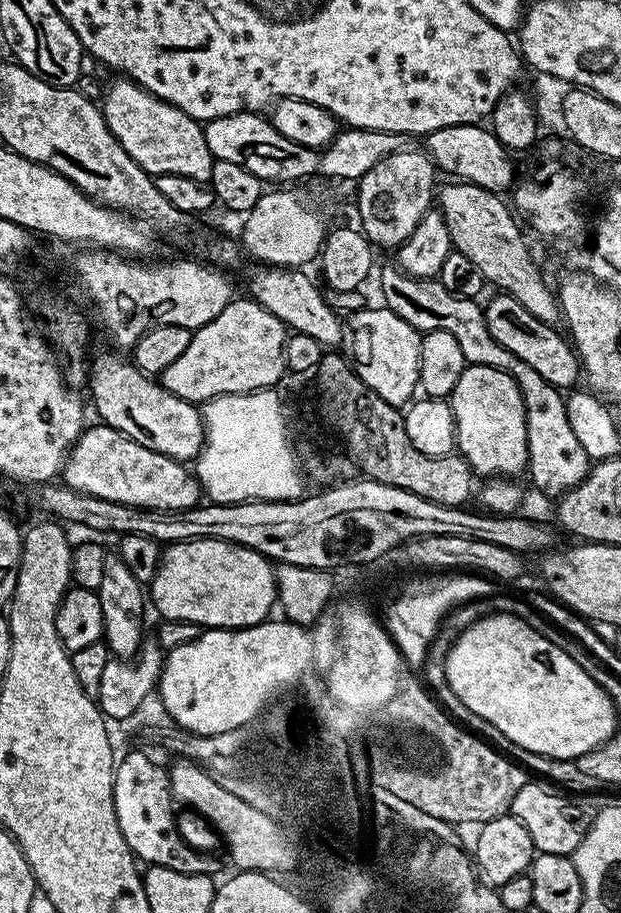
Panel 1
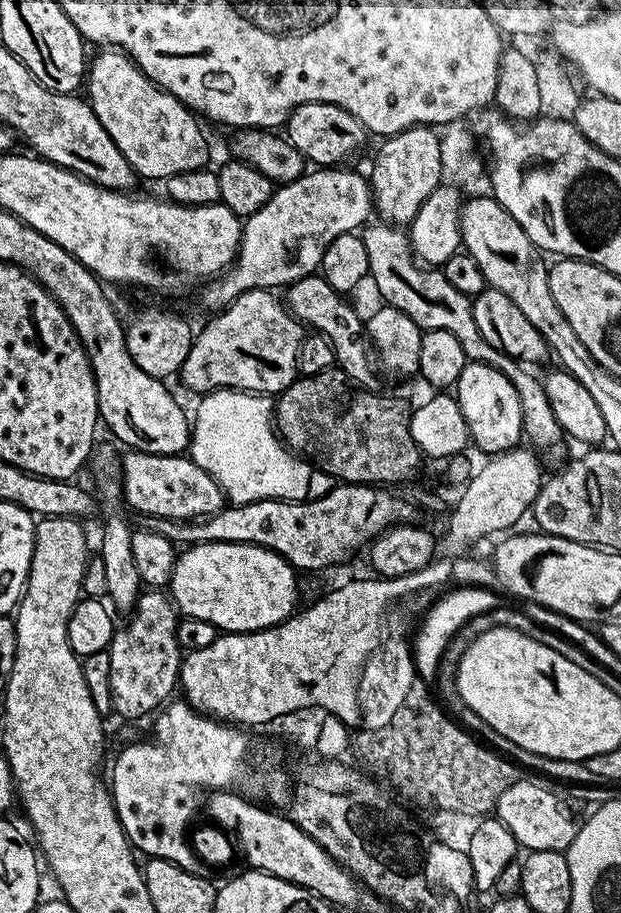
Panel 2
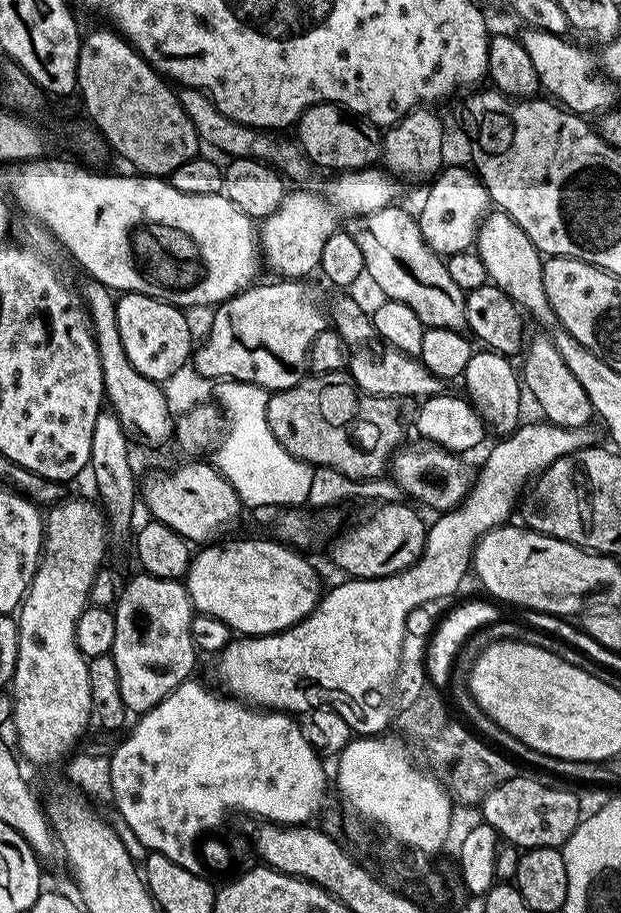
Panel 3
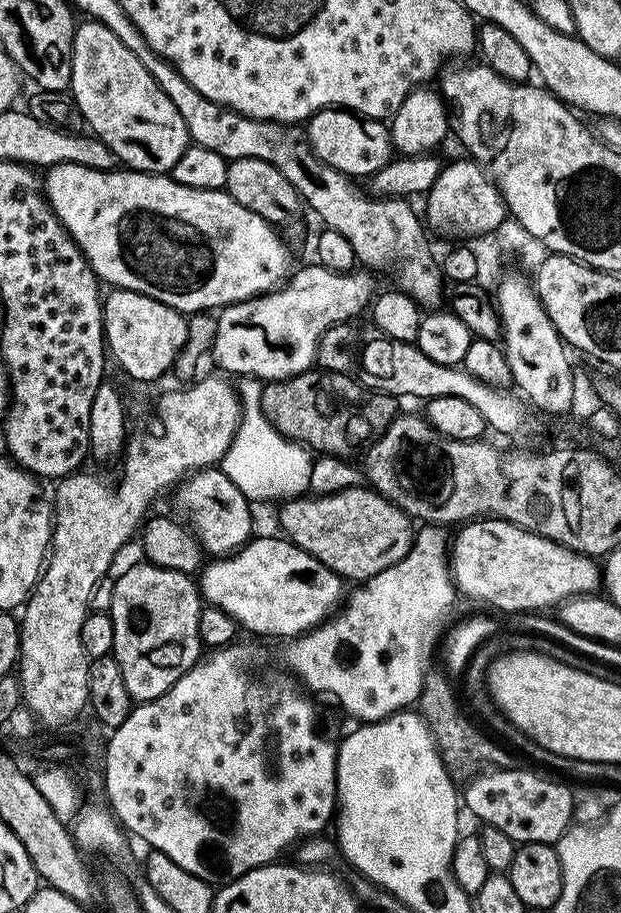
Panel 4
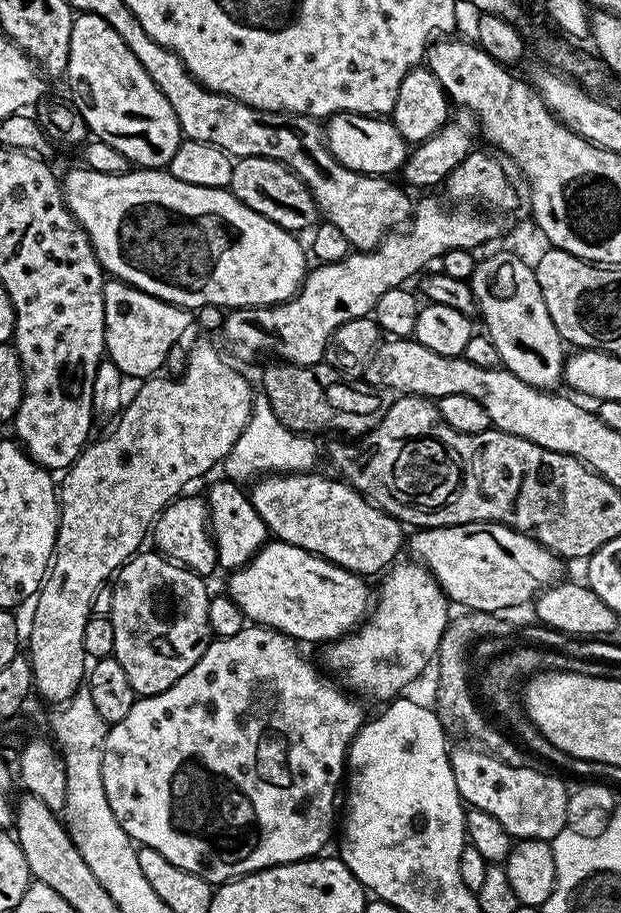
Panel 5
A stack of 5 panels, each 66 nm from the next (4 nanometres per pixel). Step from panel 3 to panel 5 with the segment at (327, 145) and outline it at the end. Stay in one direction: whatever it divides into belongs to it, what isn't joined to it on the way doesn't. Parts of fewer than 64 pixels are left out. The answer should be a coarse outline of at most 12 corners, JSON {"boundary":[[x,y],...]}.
{"boundary":[[338,112],[323,125],[330,154],[391,177],[410,145],[391,119]]}

